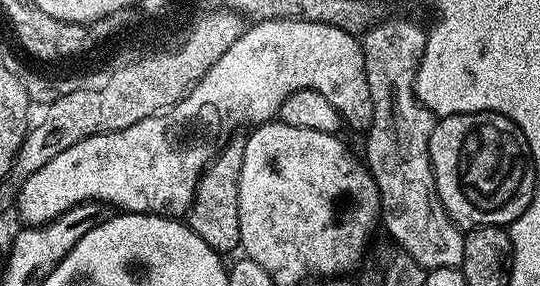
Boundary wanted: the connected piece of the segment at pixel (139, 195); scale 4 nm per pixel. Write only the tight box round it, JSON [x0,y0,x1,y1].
[17,19,373,226]

